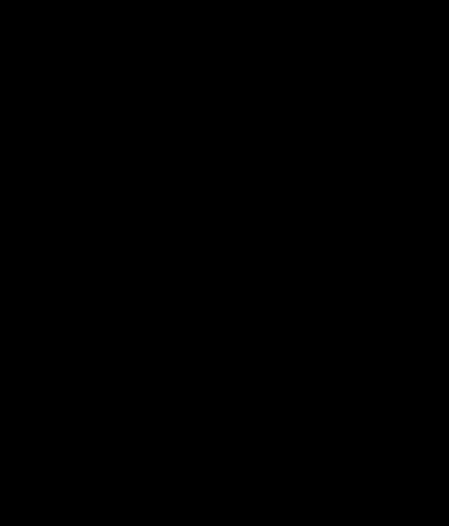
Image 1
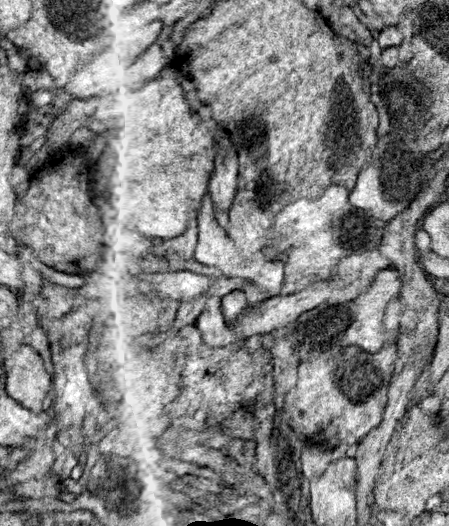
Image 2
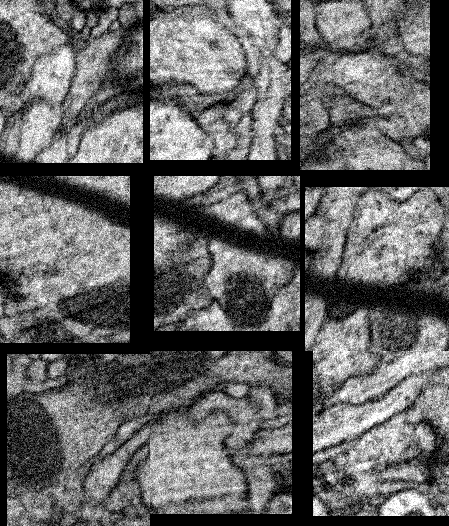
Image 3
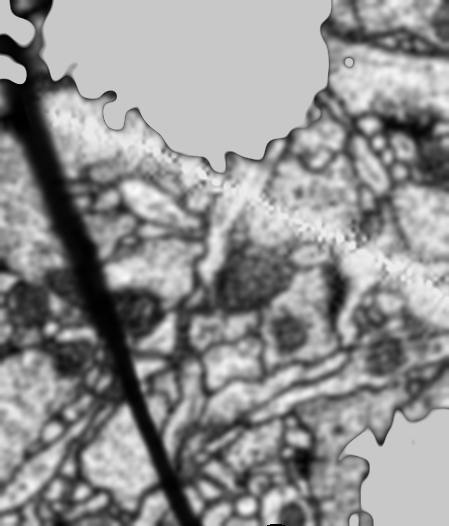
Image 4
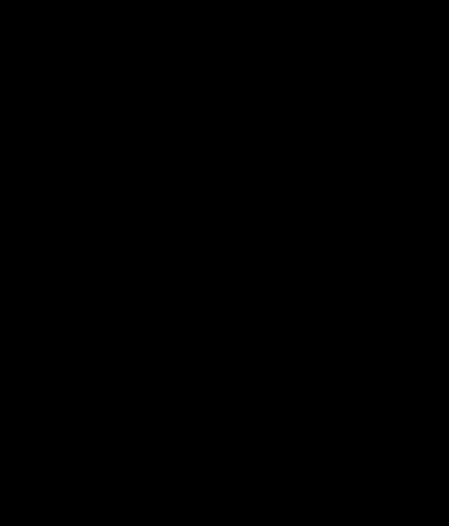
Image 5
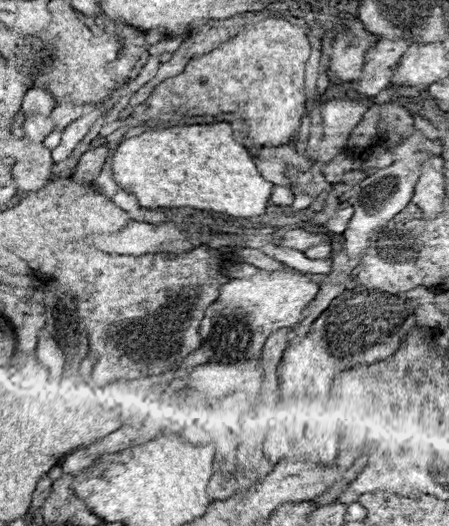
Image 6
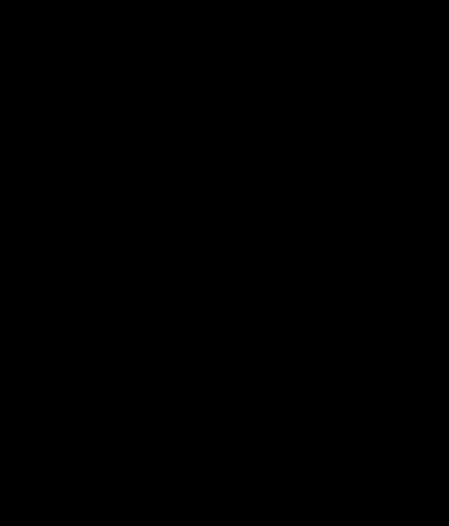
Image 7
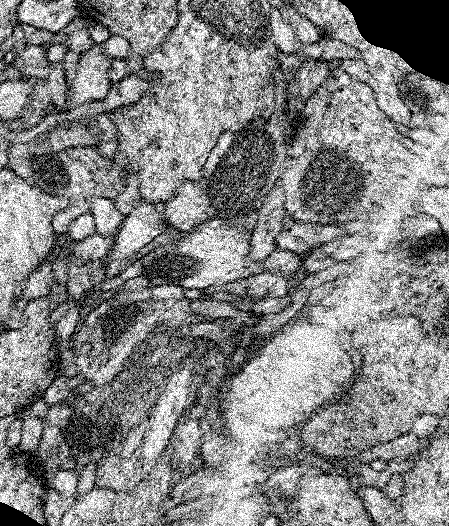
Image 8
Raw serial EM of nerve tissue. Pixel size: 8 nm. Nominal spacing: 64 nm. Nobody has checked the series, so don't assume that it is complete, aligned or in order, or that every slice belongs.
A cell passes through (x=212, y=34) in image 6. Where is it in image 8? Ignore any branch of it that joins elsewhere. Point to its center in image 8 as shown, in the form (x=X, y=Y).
(x=422, y=428)

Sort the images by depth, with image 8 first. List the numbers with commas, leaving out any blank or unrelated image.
8, 6, 4, 3, 2

